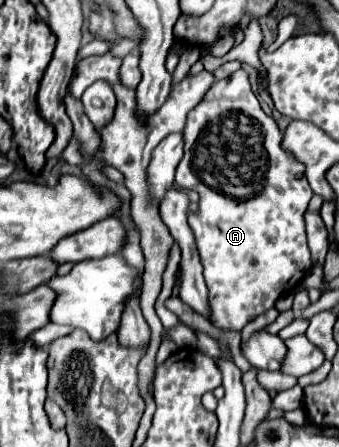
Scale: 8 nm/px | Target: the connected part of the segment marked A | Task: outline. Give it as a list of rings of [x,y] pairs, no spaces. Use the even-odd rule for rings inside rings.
[[[237,70],[225,80],[215,82],[199,106],[187,116],[185,154],[177,166],[177,184],[199,192],[199,212],[189,216],[201,264],[205,268],[205,282],[209,286],[211,318],[217,328],[243,330],[245,324],[275,306],[275,300],[295,290],[297,280],[311,270],[311,256],[303,214],[313,196],[305,178],[305,166],[281,150],[281,130],[275,120],[267,116],[251,90],[245,70]],[[231,112],[243,112],[251,120],[223,120]]]

